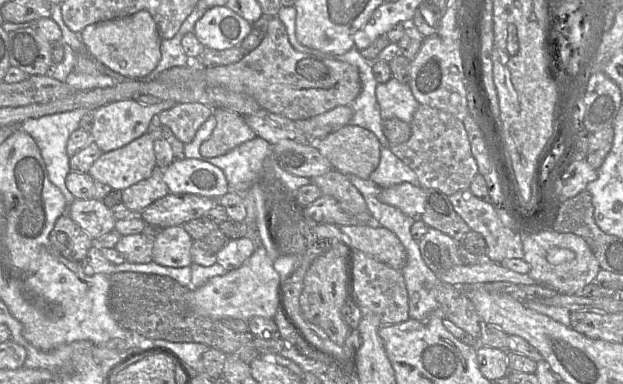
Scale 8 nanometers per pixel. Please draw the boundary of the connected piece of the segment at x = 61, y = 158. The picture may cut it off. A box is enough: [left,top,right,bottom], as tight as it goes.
[20,108,94,206]

